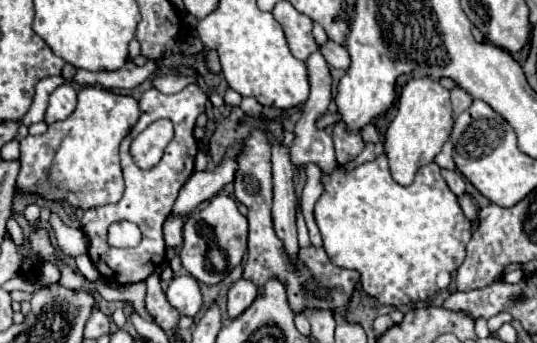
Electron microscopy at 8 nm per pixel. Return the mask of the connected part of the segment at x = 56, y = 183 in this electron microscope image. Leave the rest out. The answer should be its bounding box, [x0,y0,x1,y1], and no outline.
[16,87,138,211]

